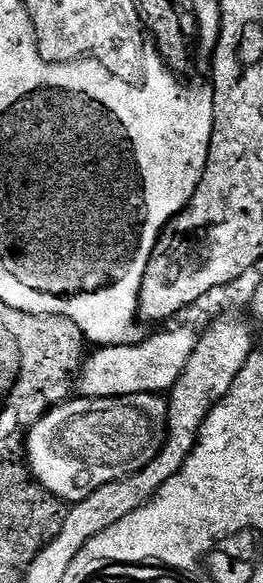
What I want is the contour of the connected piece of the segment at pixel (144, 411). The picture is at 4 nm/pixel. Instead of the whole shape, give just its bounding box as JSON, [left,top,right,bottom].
[25,394,167,504]

